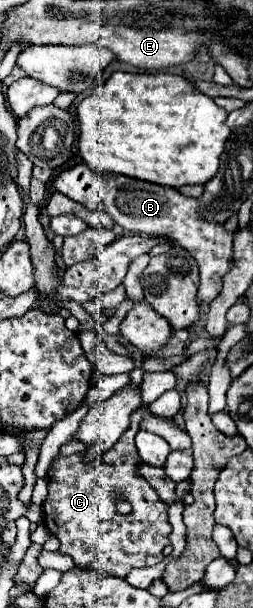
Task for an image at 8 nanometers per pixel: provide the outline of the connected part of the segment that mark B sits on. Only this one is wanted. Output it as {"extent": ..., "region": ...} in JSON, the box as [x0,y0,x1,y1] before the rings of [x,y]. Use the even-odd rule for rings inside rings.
{"extent":[54,163,234,305],"region":[[[80,163],[68,171],[62,171],[54,179],[54,189],[68,195],[70,199],[82,203],[92,211],[108,213],[114,223],[124,227],[130,233],[144,233],[152,237],[166,235],[168,241],[178,243],[198,261],[200,267],[200,305],[210,305],[220,295],[220,281],[228,269],[232,269],[232,241],[234,233],[226,229],[226,223],[212,223],[200,215],[200,199],[182,195],[178,189],[132,179],[126,175],[102,175],[88,165]]]}

